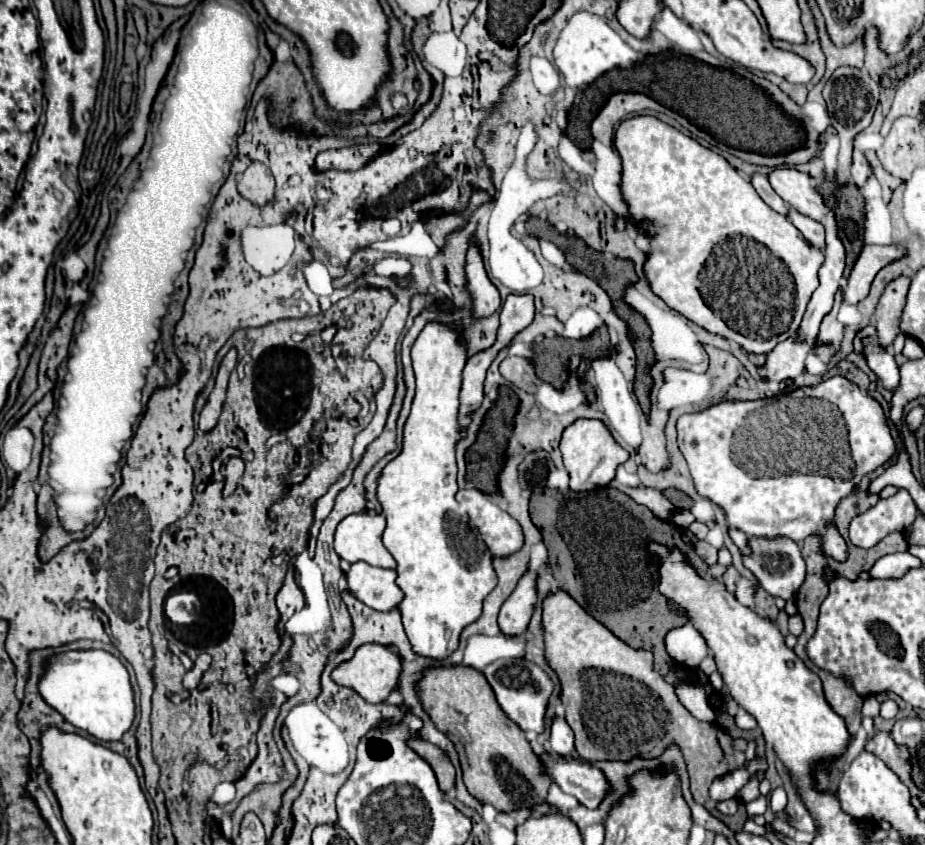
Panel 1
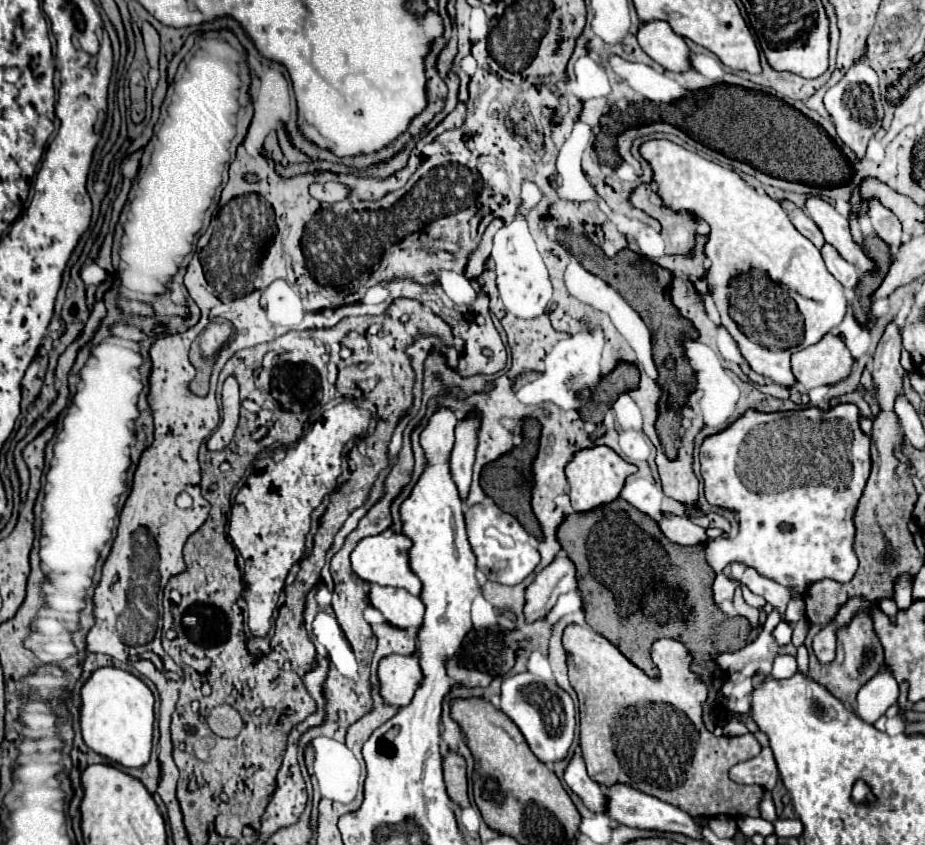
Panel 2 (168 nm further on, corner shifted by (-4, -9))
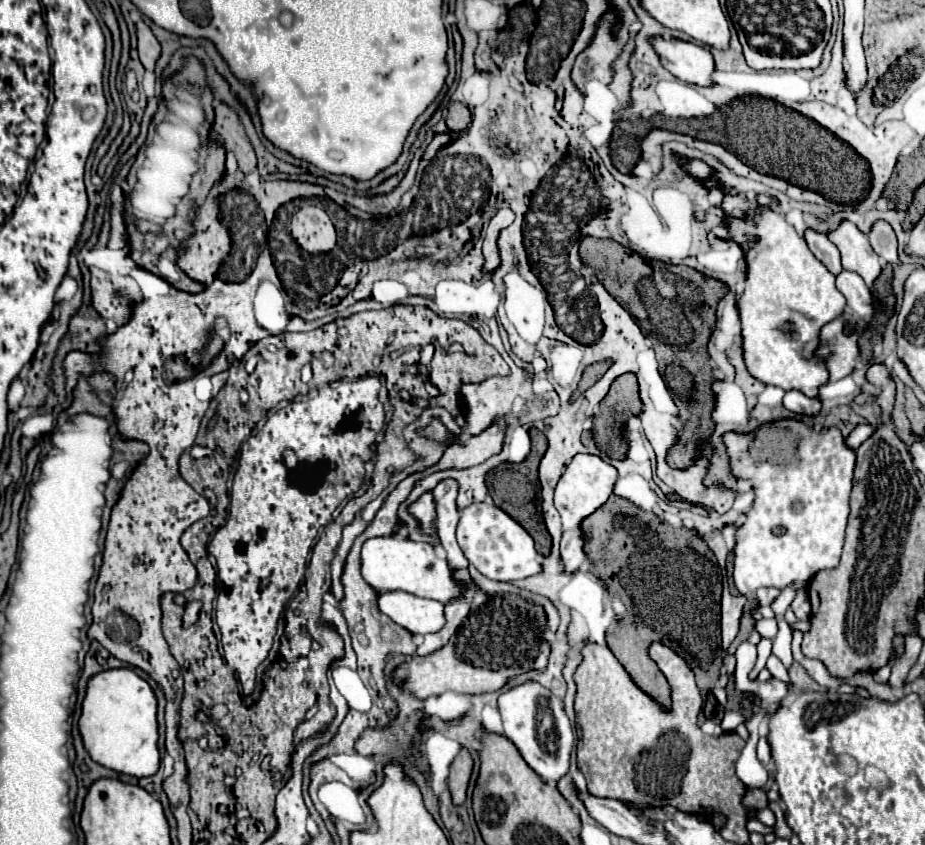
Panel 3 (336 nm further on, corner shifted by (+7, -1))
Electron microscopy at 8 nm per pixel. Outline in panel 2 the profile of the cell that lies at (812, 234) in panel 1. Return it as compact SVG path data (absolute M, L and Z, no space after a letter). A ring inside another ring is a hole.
M824 245L822 249L820 249L820 253L822 253L822 257L824 257L824 261L826 261L826 267L828 267L828 271L846 287L846 289L856 289L856 285L860 283L860 279L862 279L862 273L854 267L854 265L850 265L848 261L844 261L840 255L838 255L838 251L832 247L832 245Z

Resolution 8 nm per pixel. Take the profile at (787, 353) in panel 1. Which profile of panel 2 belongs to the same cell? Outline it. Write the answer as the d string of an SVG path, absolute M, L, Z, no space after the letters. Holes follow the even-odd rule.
M828 333L820 343L792 355L792 371L798 385L808 391L820 385L844 381L854 367L854 357L840 335Z

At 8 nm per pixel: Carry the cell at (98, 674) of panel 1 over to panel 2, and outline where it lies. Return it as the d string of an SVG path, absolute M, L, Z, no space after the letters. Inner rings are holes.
M102 667L82 687L80 727L84 743L94 753L124 767L144 767L152 753L154 695L136 675L116 667Z

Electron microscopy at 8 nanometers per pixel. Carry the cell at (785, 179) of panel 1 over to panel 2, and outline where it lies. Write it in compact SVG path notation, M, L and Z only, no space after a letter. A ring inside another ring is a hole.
M808 197L806 201L806 213L816 221L820 231L824 233L826 241L836 247L842 259L848 263L858 265L858 269L866 273L876 273L876 263L866 255L862 243L856 243L850 233L850 221L842 217L828 201L820 197Z

